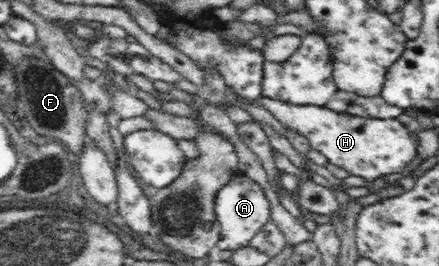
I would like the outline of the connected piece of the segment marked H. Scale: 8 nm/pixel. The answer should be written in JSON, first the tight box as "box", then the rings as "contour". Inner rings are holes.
{"box":[260,97,418,182],"contour":[[[261,97],[260,102],[287,130],[294,130],[307,138],[311,148],[324,154],[328,163],[344,168],[352,176],[361,176],[368,182],[386,174],[403,173],[406,164],[410,164],[418,153],[415,136],[396,118],[380,120],[357,117],[324,106],[295,105],[268,97]]]}

